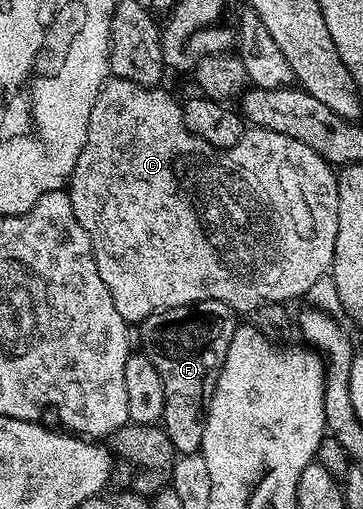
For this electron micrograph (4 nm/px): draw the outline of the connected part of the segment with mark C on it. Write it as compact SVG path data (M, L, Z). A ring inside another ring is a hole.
M112 78L104 83L104 87L98 92L98 100L94 100L94 108L90 108L86 144L78 156L78 164L74 164L74 172L67 184L66 193L70 196L74 216L78 216L78 224L82 224L82 228L86 228L90 236L94 260L98 264L98 276L102 276L102 284L110 288L114 308L118 308L125 322L139 324L160 310L193 306L202 300L222 300L222 304L235 310L237 315L248 316L268 302L288 304L291 298L303 299L311 285L332 269L334 240L338 236L336 176L337 171L325 158L318 156L314 148L282 132L248 128L238 140L238 144L234 144L230 149L214 148L206 144L206 140L194 136L190 128L186 128L183 105L179 101L176 103L164 88L140 87L130 80Z

